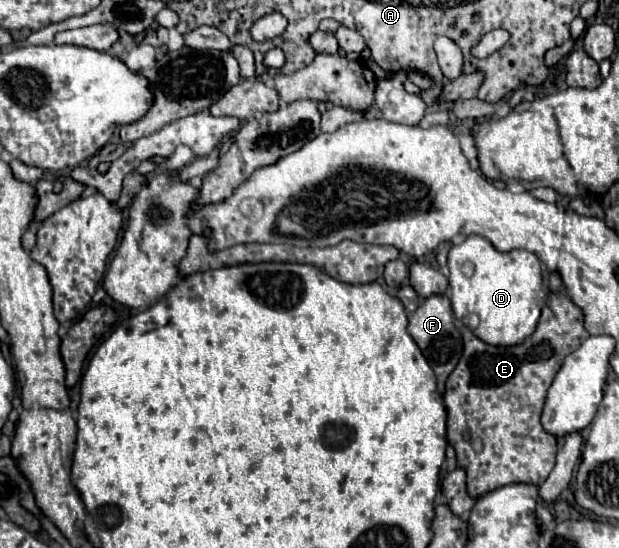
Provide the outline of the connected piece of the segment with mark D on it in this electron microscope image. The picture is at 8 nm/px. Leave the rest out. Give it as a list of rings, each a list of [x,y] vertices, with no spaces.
[[[469,235],[449,251],[449,287],[455,317],[489,345],[519,345],[537,327],[547,298],[539,259],[523,249],[501,253],[481,235]]]

